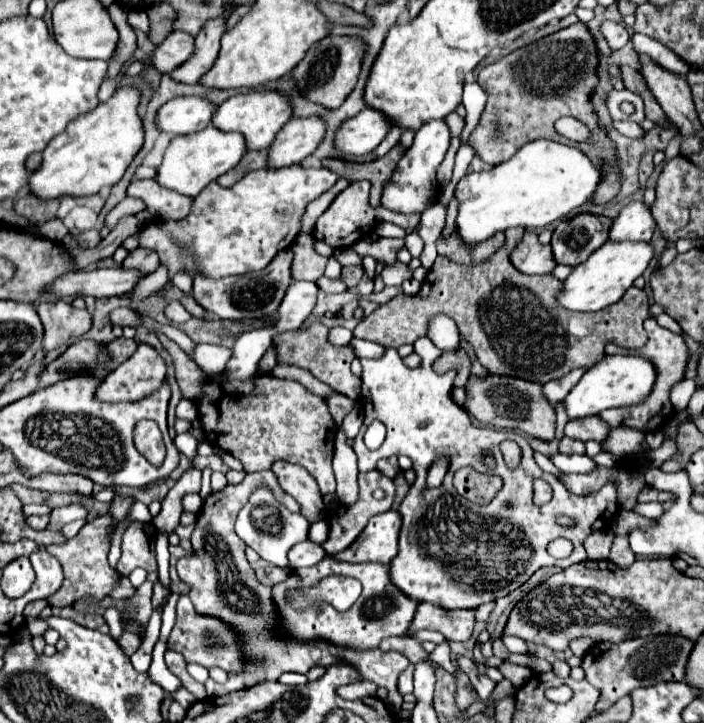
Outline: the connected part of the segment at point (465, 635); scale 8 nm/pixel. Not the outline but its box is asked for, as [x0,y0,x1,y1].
[409,603,475,641]

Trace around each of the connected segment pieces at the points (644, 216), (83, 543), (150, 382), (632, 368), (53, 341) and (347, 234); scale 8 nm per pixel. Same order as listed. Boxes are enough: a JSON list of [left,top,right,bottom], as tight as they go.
[[609,201,655,241],[47,515,119,607],[97,343,165,403],[563,355,657,419],[37,301,93,351],[313,181,421,249]]

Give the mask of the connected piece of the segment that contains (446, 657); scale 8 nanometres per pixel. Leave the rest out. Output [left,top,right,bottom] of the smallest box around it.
[432,640,456,673]

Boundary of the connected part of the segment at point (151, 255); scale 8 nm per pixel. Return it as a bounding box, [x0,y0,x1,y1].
[123,247,159,273]

